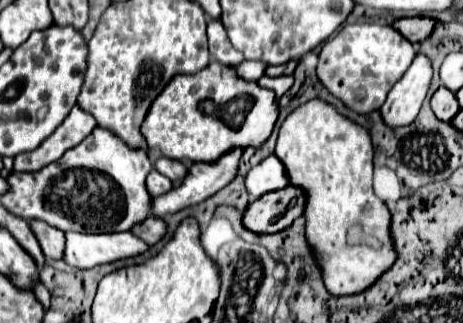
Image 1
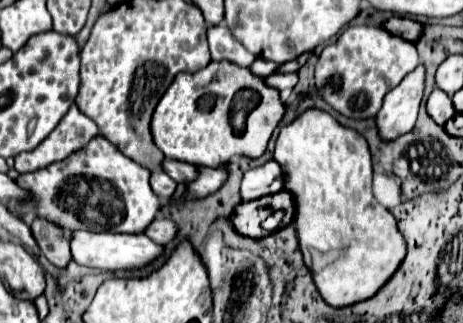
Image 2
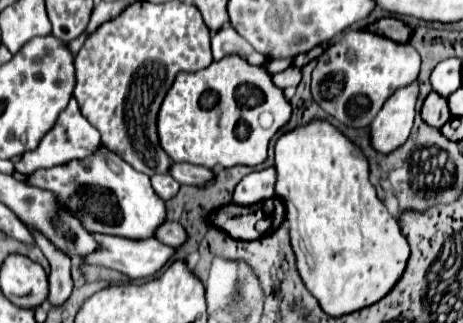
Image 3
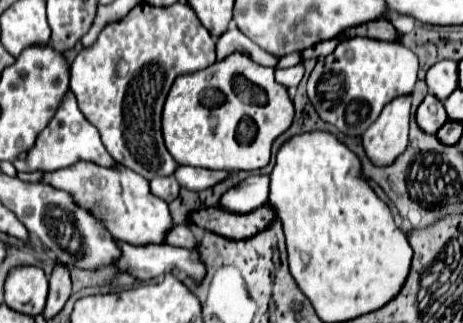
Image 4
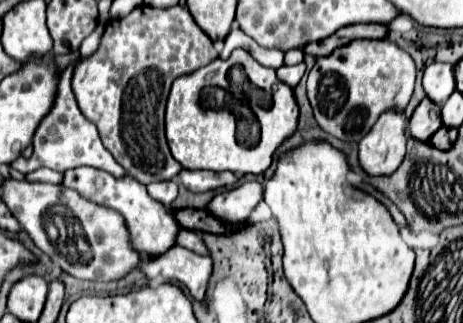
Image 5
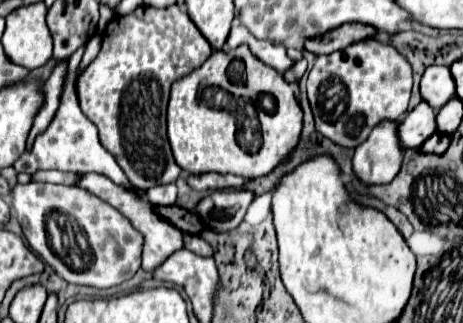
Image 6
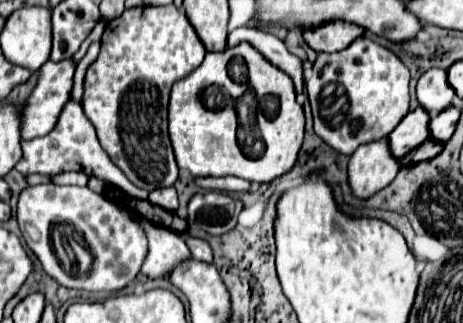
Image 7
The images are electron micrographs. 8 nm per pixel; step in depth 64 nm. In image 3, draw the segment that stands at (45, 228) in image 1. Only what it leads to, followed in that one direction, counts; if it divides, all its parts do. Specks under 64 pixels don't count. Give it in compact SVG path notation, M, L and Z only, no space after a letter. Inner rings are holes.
M36 232L36 244L52 266L52 272L48 276L50 278L48 302L50 302L50 306L60 306L60 304L64 304L64 300L68 300L68 296L72 294L72 288L74 288L72 278L70 278L70 260L64 252L54 248L40 232Z

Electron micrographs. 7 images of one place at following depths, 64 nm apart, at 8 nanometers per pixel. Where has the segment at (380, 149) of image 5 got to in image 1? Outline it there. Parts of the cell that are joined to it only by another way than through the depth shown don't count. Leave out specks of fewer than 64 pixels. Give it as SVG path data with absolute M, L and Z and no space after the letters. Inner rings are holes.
M416 54L408 72L388 92L384 106L380 108L382 120L388 128L400 128L412 124L430 88L432 66L424 54Z

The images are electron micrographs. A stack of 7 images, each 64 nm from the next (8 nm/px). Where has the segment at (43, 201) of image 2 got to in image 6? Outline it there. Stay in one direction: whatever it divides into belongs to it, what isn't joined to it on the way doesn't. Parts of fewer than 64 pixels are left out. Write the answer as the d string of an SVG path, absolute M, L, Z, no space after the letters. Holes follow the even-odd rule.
M82 174L82 180L78 182L80 188L86 188L88 192L96 194L98 198L106 200L108 204L112 204L114 208L118 208L124 216L128 216L128 220L132 222L134 228L138 228L138 232L144 236L144 250L142 250L142 270L144 272L154 272L170 254L178 252L184 248L184 242L182 242L182 232L176 230L168 220L162 220L160 216L156 216L152 212L152 204L148 200L142 200L138 198L132 190L126 190L118 184L114 184L112 180L108 180L106 176L100 176L100 174Z

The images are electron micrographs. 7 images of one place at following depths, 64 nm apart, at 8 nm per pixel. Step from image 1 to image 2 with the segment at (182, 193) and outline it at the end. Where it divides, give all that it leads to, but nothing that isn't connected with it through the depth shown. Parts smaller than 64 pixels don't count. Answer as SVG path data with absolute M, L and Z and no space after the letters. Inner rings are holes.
M200 168L200 176L188 184L188 198L200 198L200 196L208 196L212 192L216 192L222 184L224 184L224 168Z

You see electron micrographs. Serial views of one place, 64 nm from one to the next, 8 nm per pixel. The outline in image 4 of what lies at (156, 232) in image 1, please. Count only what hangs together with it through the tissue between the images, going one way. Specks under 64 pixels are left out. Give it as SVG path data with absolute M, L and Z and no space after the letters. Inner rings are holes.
M174 226L174 228L168 232L166 242L172 244L172 246L188 248L188 250L196 250L196 248L198 248L198 240L196 240L196 236L192 234L192 230L190 230L188 226Z

